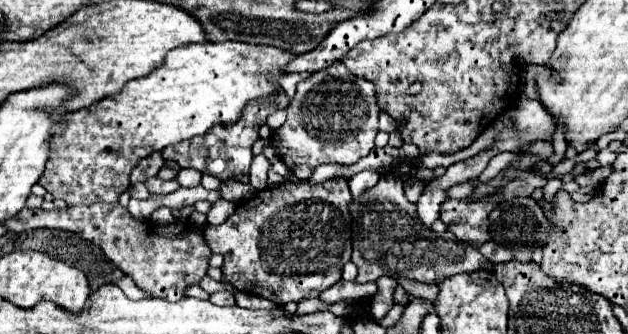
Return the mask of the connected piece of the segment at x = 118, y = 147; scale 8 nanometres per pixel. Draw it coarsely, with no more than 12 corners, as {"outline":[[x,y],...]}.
{"outline":[[172,49],[52,127],[38,183],[116,203],[142,157],[276,93],[288,51]]}

